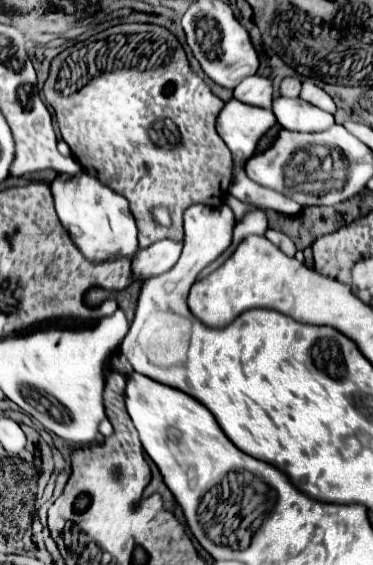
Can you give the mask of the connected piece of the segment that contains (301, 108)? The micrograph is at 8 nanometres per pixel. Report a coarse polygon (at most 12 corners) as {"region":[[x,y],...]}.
{"region":[[276,98],[274,114],[286,130],[322,132],[334,116],[302,98]]}

